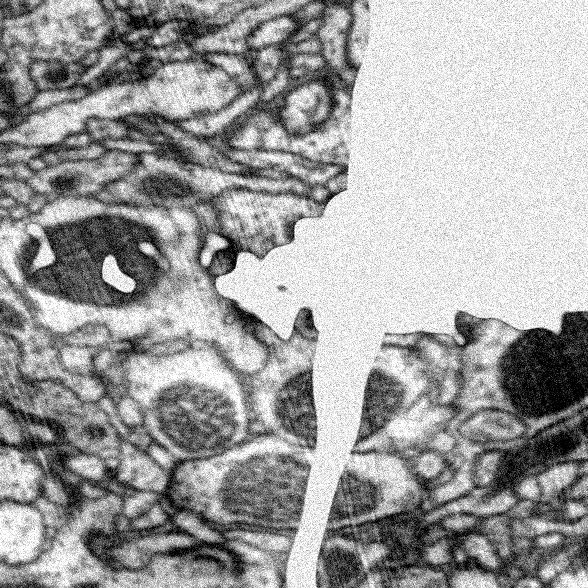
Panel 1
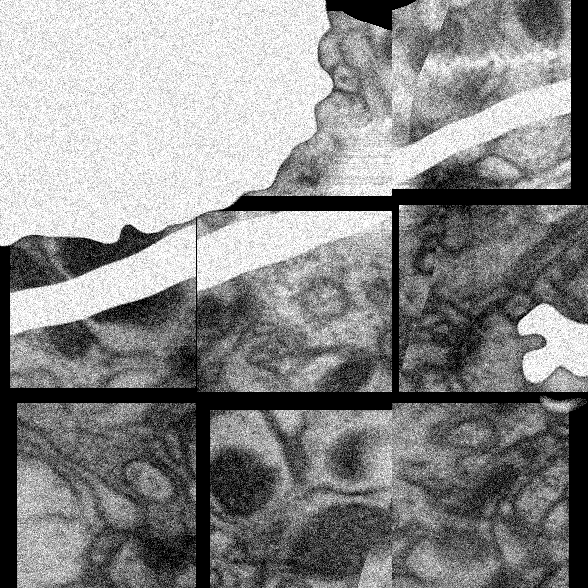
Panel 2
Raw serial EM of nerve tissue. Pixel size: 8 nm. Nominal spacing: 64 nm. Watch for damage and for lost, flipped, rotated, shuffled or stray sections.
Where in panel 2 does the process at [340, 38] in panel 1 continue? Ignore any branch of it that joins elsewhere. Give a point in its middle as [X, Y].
[431, 117]

